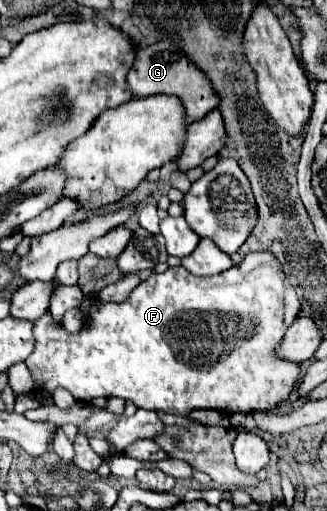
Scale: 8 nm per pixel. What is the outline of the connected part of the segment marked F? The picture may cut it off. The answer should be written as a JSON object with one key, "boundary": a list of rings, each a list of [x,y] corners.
{"boundary":[[[251,252],[239,266],[233,266],[217,276],[193,276],[183,266],[167,268],[163,274],[153,274],[139,284],[127,302],[109,304],[93,302],[93,326],[81,330],[81,336],[65,332],[53,324],[51,314],[43,314],[35,322],[35,350],[25,360],[35,386],[53,392],[57,386],[67,388],[75,400],[87,402],[95,396],[119,396],[133,400],[145,410],[163,410],[183,416],[195,408],[213,408],[223,414],[271,410],[289,400],[301,368],[295,362],[275,356],[287,328],[301,310],[295,288],[285,280],[281,262],[271,252]]]}

